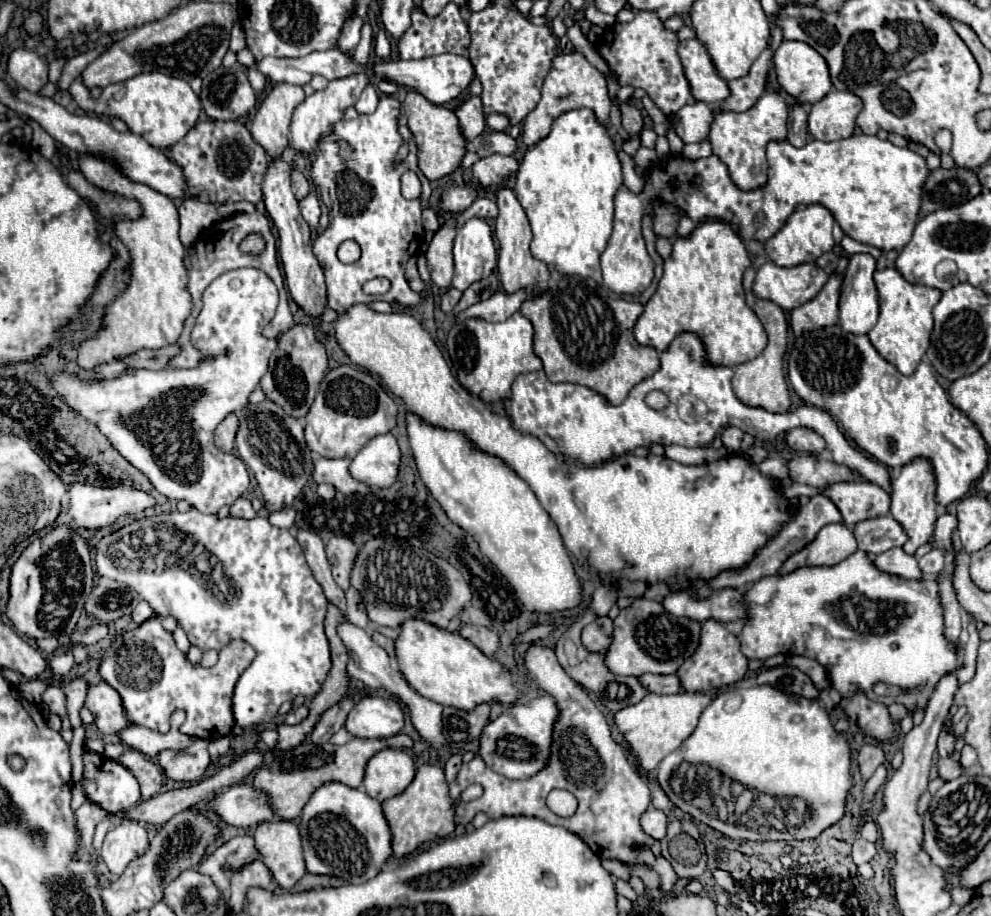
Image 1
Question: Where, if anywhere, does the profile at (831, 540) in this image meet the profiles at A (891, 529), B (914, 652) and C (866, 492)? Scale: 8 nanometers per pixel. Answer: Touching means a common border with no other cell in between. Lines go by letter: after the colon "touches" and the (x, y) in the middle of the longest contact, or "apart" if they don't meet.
A: touches (855, 537)
B: touches (817, 564)
C: touches (847, 523)

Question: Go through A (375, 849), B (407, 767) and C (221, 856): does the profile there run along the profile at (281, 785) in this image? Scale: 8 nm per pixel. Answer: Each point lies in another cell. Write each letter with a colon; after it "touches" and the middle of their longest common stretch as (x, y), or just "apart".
A: touches (323, 785)
B: touches (377, 753)
C: apart

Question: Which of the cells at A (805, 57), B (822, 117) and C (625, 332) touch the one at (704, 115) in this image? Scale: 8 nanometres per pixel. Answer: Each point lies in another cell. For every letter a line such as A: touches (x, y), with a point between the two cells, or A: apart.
A: apart
B: apart
C: apart

